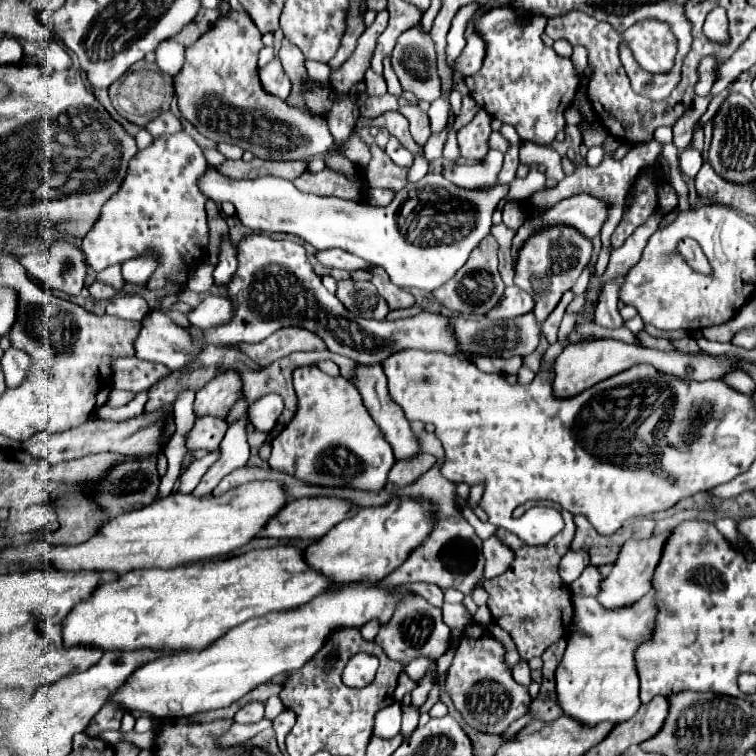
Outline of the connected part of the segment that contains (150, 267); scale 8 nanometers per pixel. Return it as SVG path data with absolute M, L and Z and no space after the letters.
M147 255L147 257L139 257L139 259L131 259L131 261L125 261L121 265L121 273L123 273L123 279L131 285L143 285L149 275L155 271L157 267L157 261Z

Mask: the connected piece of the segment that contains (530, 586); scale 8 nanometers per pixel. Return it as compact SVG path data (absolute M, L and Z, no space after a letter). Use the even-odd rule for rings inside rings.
M559 507L559 513L565 519L565 529L545 545L527 545L517 535L501 527L495 531L495 537L503 539L503 543L511 547L515 559L505 573L487 579L483 583L483 589L489 593L487 607L491 609L493 621L513 637L523 659L539 657L551 643L569 633L569 625L573 621L571 591L561 581L557 565L569 549L569 543L575 535L575 523L573 515L563 507Z

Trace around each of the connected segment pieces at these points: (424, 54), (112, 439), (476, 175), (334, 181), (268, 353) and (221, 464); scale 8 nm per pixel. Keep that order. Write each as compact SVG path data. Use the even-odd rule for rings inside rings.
M421 27L407 29L399 39L391 53L391 65L393 69L405 69L399 77L403 91L411 91L417 99L437 99L441 95L441 81L433 79L431 73L437 73L435 63L435 47L429 35L423 35ZM419 75L419 79L415 79ZM409 87L419 87L415 93ZM433 87L433 89L427 89Z
M141 413L139 417L121 421L121 423L109 423L109 421L97 421L91 419L79 427L73 427L69 431L61 431L61 433L47 433L41 431L37 435L33 435L31 439L27 439L23 443L23 449L29 451L29 455L33 457L41 457L47 459L49 463L61 463L61 461L69 461L69 459L77 459L77 457L85 457L91 453L103 453L103 451L113 451L113 453L121 453L121 455L133 455L139 459L145 459L149 455L159 455L163 451L163 445L159 447L159 435L161 431L161 413L151 413L145 415Z
M489 151L481 163L473 165L453 165L443 171L443 175L457 187L463 189L485 189L497 185L497 175L503 165L503 153Z
M323 169L319 173L305 171L305 175L299 175L293 183L305 193L335 195L335 197L345 197L345 199L357 199L361 191L367 187L363 177L357 183L351 183L345 175L331 169Z
M285 327L261 343L239 343L237 349L257 365L267 367L293 351L321 351L325 349L325 343L319 335L313 335L313 331L305 331L303 327Z
M243 417L241 421L233 423L227 433L225 433L225 439L221 441L219 449L221 449L221 457L219 461L207 469L207 473L201 477L201 483L195 487L193 495L195 497L203 497L203 495L209 495L215 485L231 471L247 465L247 459L249 459L249 445L247 445L247 437L245 437L245 427L247 427L249 419Z

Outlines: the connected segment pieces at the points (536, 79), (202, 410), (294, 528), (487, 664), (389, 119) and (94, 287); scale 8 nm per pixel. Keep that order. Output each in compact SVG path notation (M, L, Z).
M497 7L489 9L481 17L473 21L473 27L477 35L485 39L487 55L483 59L481 69L475 75L465 77L465 85L469 87L469 95L475 99L475 103L485 109L491 117L497 117L503 123L517 125L521 141L551 145L561 129L565 129L563 113L571 105L579 79L575 75L571 59L559 57L553 49L547 49L541 41L541 33L545 31L547 19L541 15L517 15L511 7Z
M227 371L211 379L201 391L197 391L193 411L195 415L219 415L225 417L229 407L237 401L241 389L241 377L235 371Z
M309 497L309 499L293 499L281 507L277 515L261 529L257 537L275 537L275 539L289 539L289 541L313 541L325 535L333 525L343 521L349 515L349 503L335 497Z
M471 623L461 635L455 659L445 675L445 691L469 727L491 735L505 731L515 719L523 717L531 701L529 691L511 675L511 665L505 661L505 647L477 623Z
M387 111L387 113L383 113L377 117L377 119L373 120L359 116L356 128L359 129L363 126L383 127L383 129L387 129L391 135L395 135L411 153L423 153L423 149L413 143L411 133L409 133L409 121L407 121L405 115L401 115L399 111Z
M93 281L87 289L93 299L113 299L117 295L117 291L111 285L105 285L101 281Z

